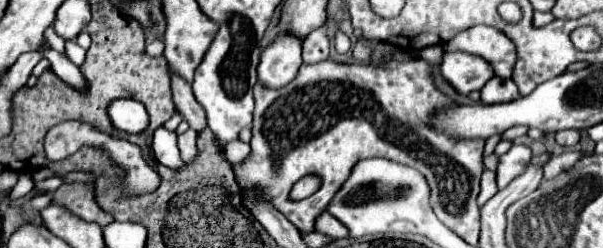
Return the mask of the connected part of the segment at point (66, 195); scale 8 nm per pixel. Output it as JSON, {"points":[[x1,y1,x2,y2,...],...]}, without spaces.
{"points":[[62,184,54,196,52,202,56,202,58,206,68,208,68,212,76,214,78,218,84,218,86,222,96,222,100,226,106,226,108,222,112,222,112,216,106,214,94,200,94,192,92,188,88,188,86,184]]}

